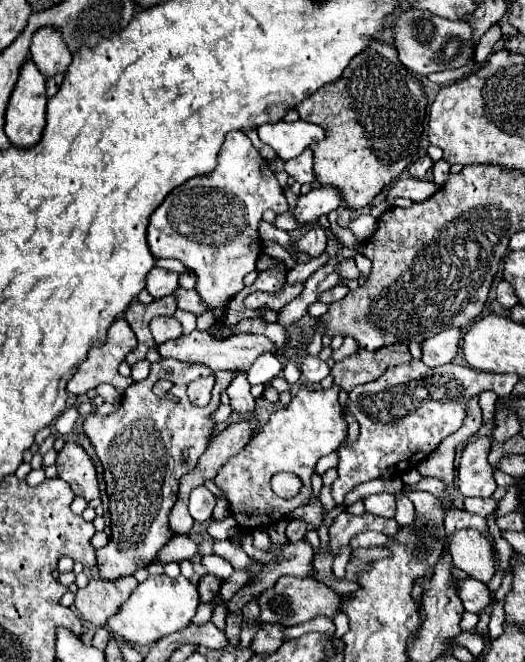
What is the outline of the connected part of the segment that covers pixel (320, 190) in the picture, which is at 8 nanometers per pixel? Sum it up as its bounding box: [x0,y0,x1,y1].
[293,186,341,224]

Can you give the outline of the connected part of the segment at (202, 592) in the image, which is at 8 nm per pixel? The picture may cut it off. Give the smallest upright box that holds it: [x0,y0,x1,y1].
[199,574,221,602]

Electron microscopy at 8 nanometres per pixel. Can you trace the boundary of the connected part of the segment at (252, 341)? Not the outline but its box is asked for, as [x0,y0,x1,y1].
[157,330,273,372]

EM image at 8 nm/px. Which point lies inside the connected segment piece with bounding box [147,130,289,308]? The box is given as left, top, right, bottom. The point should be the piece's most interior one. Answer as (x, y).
(211, 224)

